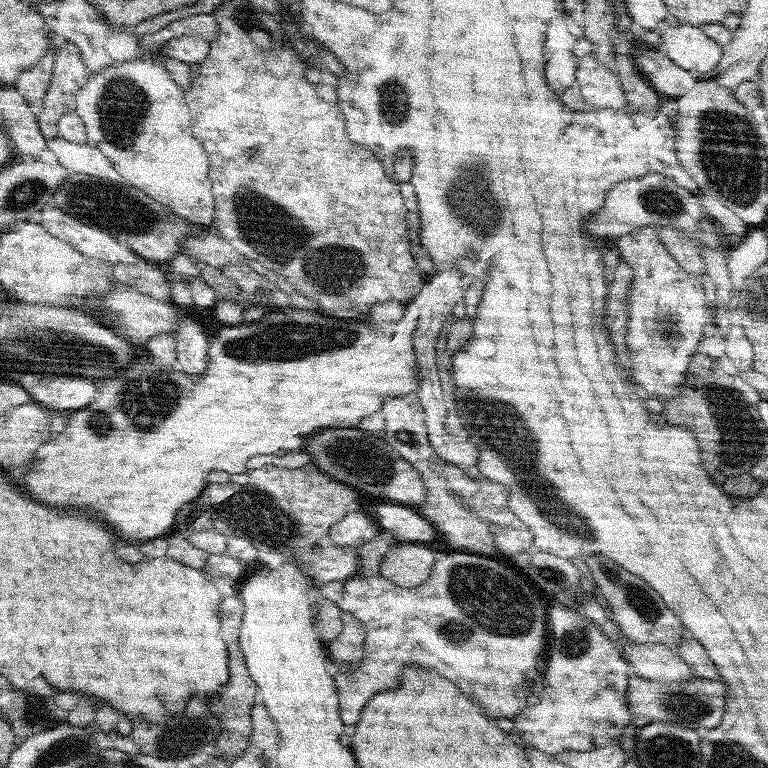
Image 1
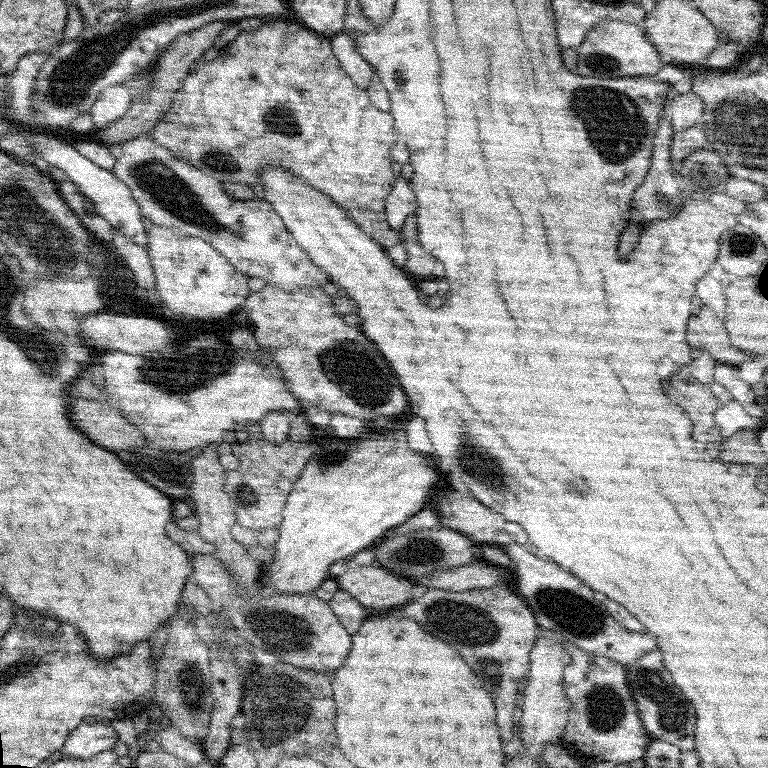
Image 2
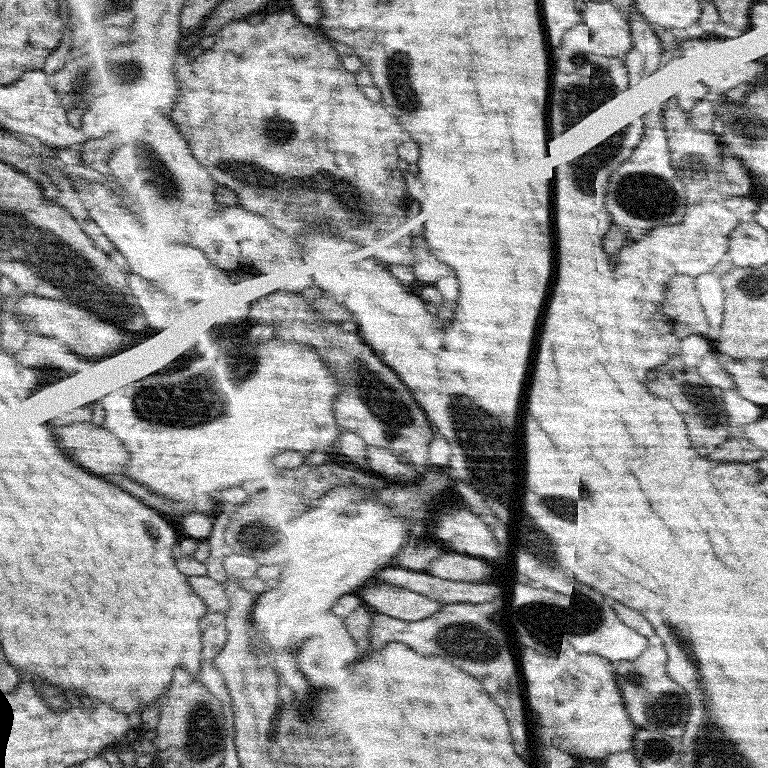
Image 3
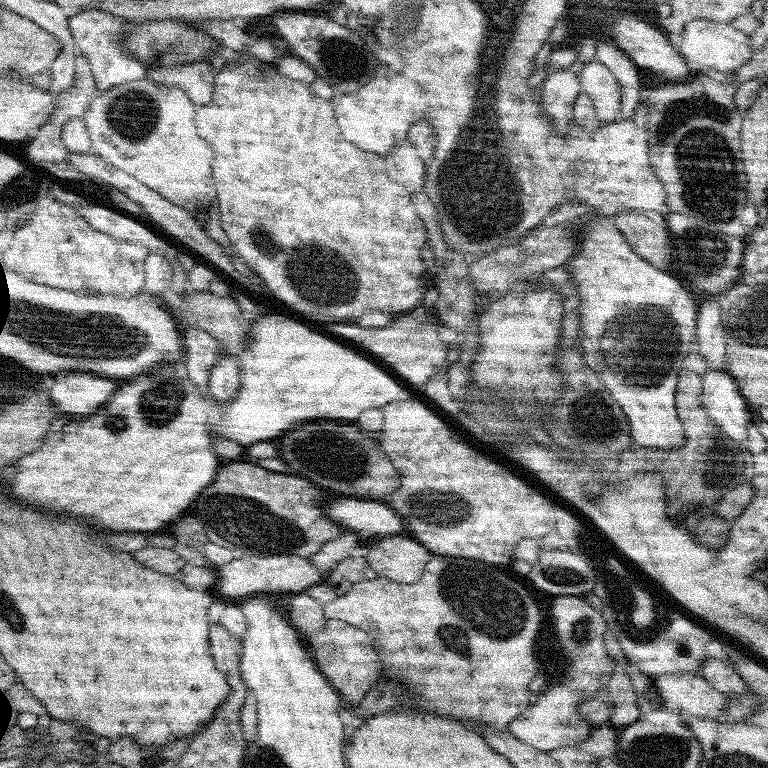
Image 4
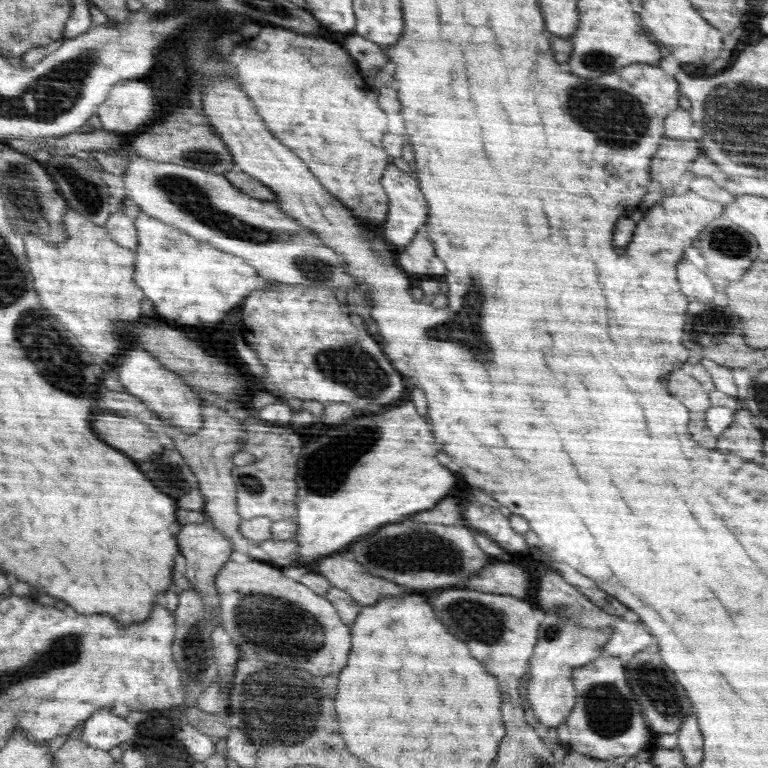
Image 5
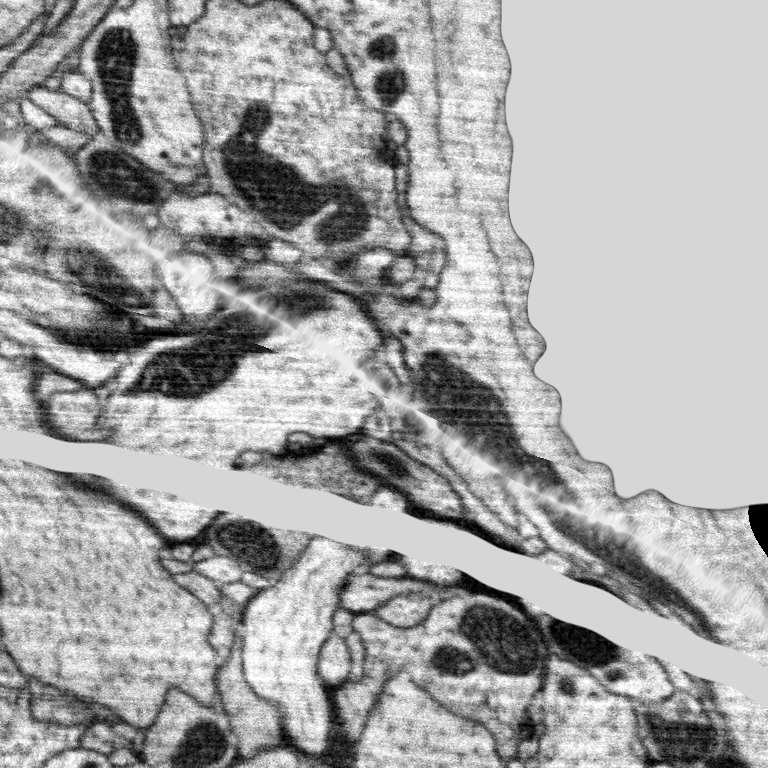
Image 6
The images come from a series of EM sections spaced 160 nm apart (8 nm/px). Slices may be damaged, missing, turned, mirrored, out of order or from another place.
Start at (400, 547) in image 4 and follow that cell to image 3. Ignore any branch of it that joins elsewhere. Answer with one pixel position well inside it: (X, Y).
(409, 606)

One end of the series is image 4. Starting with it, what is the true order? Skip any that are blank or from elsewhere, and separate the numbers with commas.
4, 1, 6, 3, 2, 5

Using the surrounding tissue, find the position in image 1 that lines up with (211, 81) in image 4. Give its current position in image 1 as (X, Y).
(205, 83)

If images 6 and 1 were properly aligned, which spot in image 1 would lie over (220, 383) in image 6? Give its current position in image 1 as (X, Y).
(183, 401)

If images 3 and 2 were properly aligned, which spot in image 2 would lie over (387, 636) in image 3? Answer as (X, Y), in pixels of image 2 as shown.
(372, 624)

